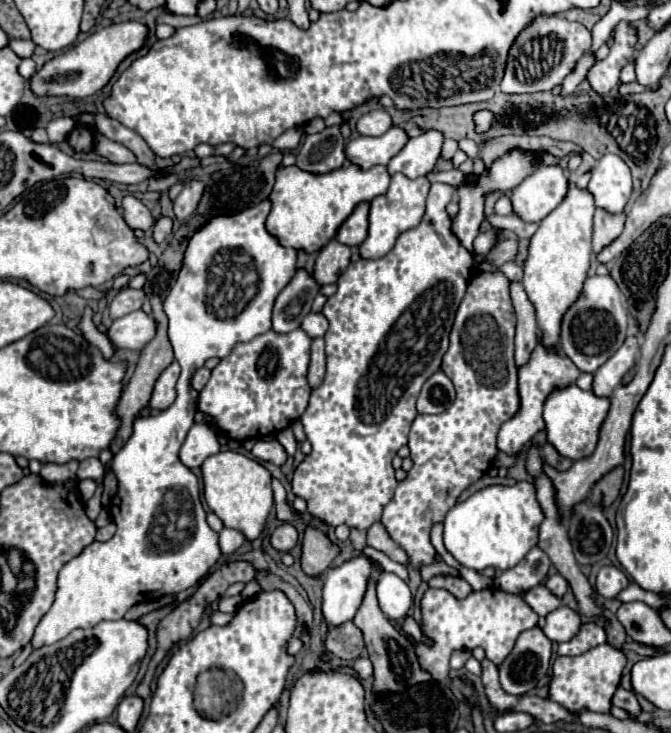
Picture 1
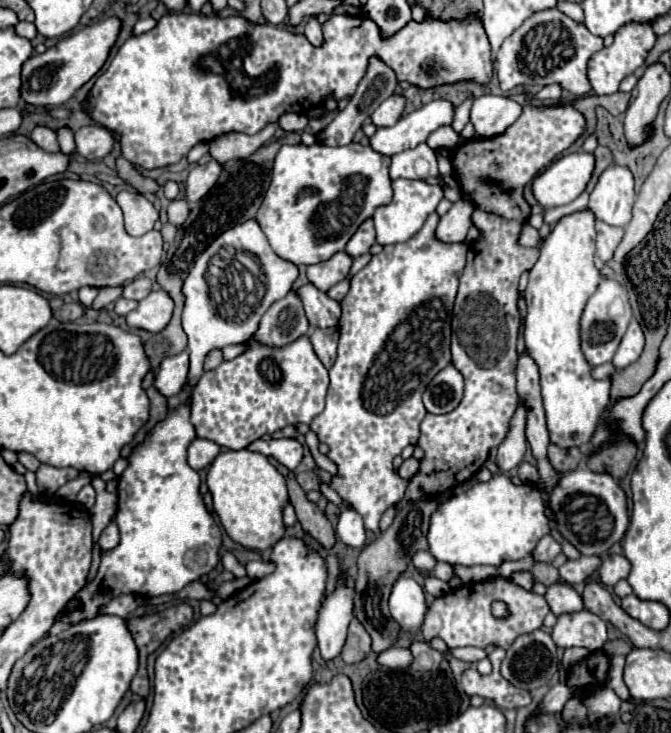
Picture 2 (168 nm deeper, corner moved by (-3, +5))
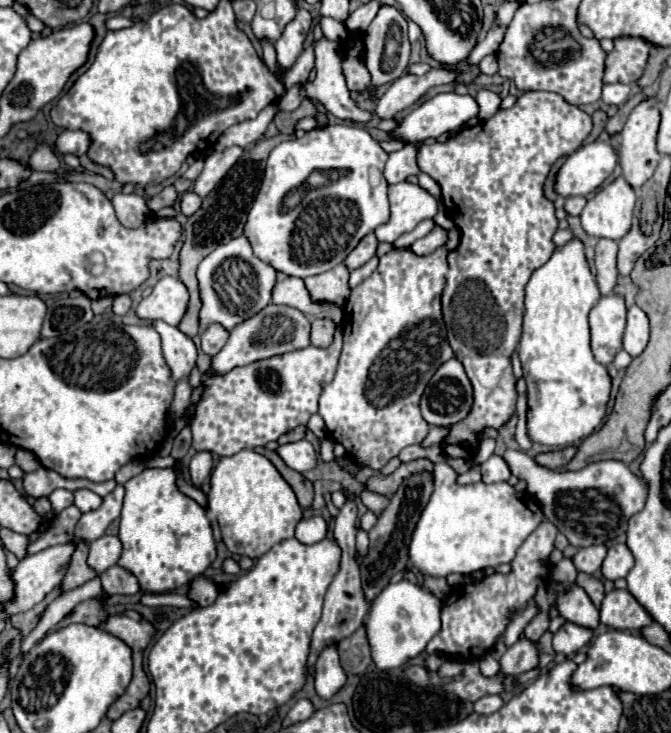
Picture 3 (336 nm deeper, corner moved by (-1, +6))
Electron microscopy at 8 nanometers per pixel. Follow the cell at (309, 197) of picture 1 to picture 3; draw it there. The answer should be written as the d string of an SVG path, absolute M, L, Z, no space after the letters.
M344 124L314 128L302 138L278 144L270 152L258 196L244 226L244 236L250 240L254 254L260 260L272 262L278 272L298 278L326 272L344 262L348 252L352 252L368 232L384 224L390 216L388 182L384 180L386 160L388 154L364 128Z

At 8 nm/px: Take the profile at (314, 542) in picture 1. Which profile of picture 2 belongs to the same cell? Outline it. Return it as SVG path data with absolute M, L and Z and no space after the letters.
M268 457L268 459L286 477L286 481L288 481L288 493L290 493L290 503L296 509L296 517L298 517L300 525L304 527L304 531L308 531L326 549L332 549L332 545L336 541L334 539L334 527L326 519L326 515L318 509L316 503L308 501L306 491L298 485L298 481L296 481L296 477L294 477L294 473L290 469L286 469L284 465L280 465L274 457Z

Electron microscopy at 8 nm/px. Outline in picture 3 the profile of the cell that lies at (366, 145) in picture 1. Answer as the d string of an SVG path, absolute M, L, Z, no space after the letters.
M444 92L444 94L436 94L434 98L426 100L424 104L420 104L416 110L412 110L408 116L402 118L402 122L396 124L396 128L390 132L390 136L394 140L402 140L402 142L424 142L428 138L438 138L440 134L446 132L456 132L460 130L472 116L478 114L478 104L476 100L466 94L460 96L456 92Z

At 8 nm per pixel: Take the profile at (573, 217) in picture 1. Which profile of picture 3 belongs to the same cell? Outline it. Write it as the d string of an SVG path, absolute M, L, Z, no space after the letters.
M574 236L564 246L552 252L550 260L536 268L526 284L526 312L524 328L518 344L518 354L522 360L522 370L528 386L528 436L532 442L548 446L572 446L590 436L606 414L610 398L610 376L606 366L598 364L590 350L590 330L588 330L588 312L598 302L600 290L594 274L590 272L588 260L584 256L584 244Z

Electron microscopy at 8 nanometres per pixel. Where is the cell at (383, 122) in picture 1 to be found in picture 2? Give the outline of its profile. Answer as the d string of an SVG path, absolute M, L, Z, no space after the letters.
M394 93L390 95L386 101L382 101L382 105L372 113L372 123L376 127L388 127L388 125L394 125L402 111L404 111L404 105L406 105L406 97L400 95L400 93Z

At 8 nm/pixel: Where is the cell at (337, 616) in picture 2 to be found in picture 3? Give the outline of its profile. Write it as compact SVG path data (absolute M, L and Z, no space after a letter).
M324 648L324 652L320 652L314 668L314 680L316 680L316 692L322 698L330 698L344 686L346 672L344 668L340 668L340 656L336 648Z

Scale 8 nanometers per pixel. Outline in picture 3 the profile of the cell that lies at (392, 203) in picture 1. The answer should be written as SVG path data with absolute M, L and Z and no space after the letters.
M400 182L388 186L390 220L374 230L378 242L394 242L398 236L412 232L422 220L434 218L438 212L436 198L418 184Z

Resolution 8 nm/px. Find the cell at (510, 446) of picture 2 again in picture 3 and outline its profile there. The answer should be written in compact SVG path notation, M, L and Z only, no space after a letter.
M498 454L490 456L490 458L482 464L480 470L482 470L482 480L484 480L486 484L508 480L510 474L512 474L510 468L508 468L508 464L506 464L506 460L504 460L502 456L498 456Z

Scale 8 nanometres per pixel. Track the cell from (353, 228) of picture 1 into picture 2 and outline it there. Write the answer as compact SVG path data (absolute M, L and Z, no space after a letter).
M364 221L360 225L358 233L354 233L354 237L348 241L346 253L354 259L354 257L360 257L360 255L368 253L372 245L374 245L374 223L372 221Z

